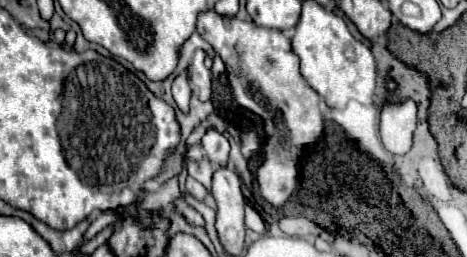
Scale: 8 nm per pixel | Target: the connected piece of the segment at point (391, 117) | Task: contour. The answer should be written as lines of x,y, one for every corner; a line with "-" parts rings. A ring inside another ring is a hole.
396,100
382,108
382,144
392,154
406,154
416,128
416,102

